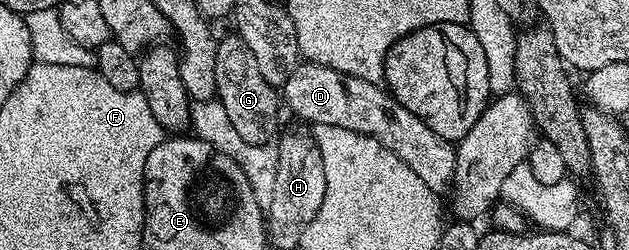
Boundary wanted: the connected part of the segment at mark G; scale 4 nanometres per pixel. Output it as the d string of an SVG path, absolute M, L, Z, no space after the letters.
M236 33L218 40L215 57L217 99L224 105L237 134L251 144L270 144L278 134L281 99L278 90L260 74L255 53Z

